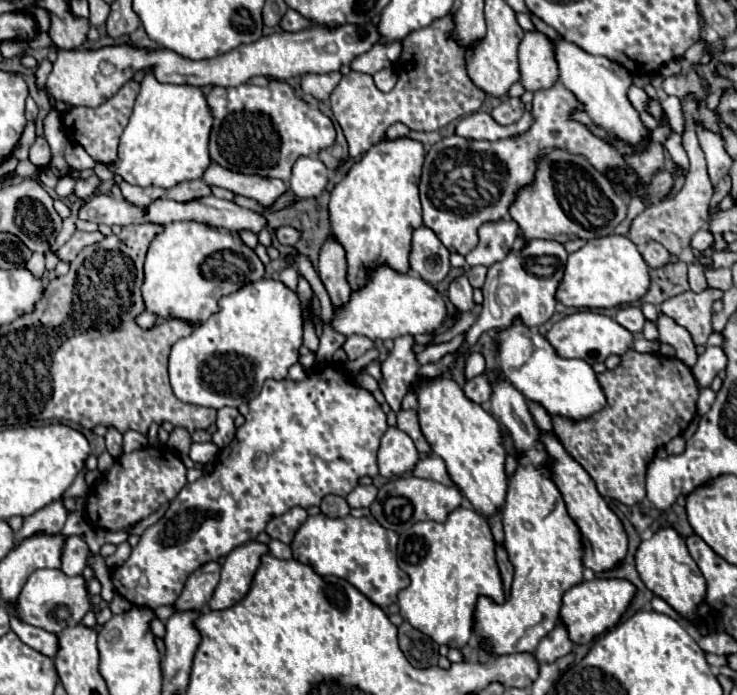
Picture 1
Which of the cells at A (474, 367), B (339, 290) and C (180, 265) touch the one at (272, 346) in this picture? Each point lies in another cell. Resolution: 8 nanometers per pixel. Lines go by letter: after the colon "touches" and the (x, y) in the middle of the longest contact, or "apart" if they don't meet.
A: apart
B: apart
C: touches (228, 294)

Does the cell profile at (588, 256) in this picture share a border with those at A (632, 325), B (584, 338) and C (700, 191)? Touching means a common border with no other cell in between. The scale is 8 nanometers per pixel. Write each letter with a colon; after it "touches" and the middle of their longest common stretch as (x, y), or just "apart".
A: touches (627, 304)
B: touches (590, 309)
C: touches (633, 241)

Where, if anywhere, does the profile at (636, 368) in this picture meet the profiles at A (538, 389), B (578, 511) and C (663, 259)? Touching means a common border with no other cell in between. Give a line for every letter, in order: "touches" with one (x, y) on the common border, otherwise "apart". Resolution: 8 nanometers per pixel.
A: touches (594, 412)
B: touches (580, 465)
C: apart

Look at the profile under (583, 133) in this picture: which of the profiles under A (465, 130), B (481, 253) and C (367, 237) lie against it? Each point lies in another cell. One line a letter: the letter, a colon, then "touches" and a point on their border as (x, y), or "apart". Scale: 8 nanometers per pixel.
A: touches (498, 139)
B: touches (478, 234)
C: touches (418, 190)

